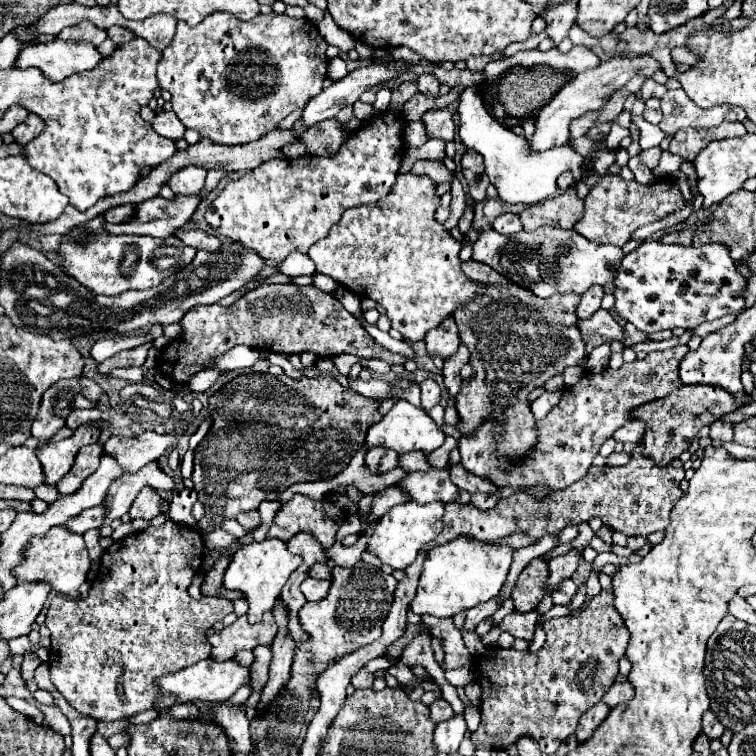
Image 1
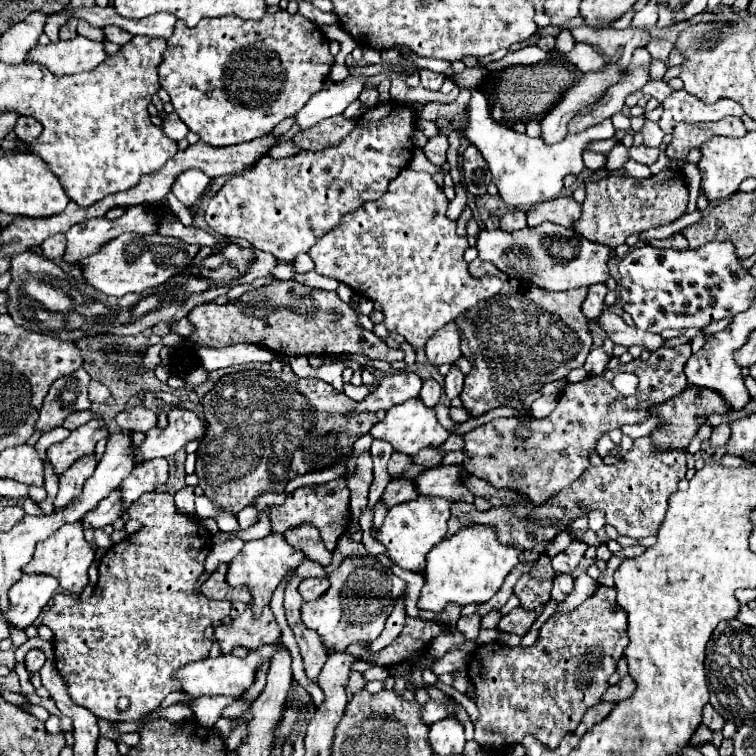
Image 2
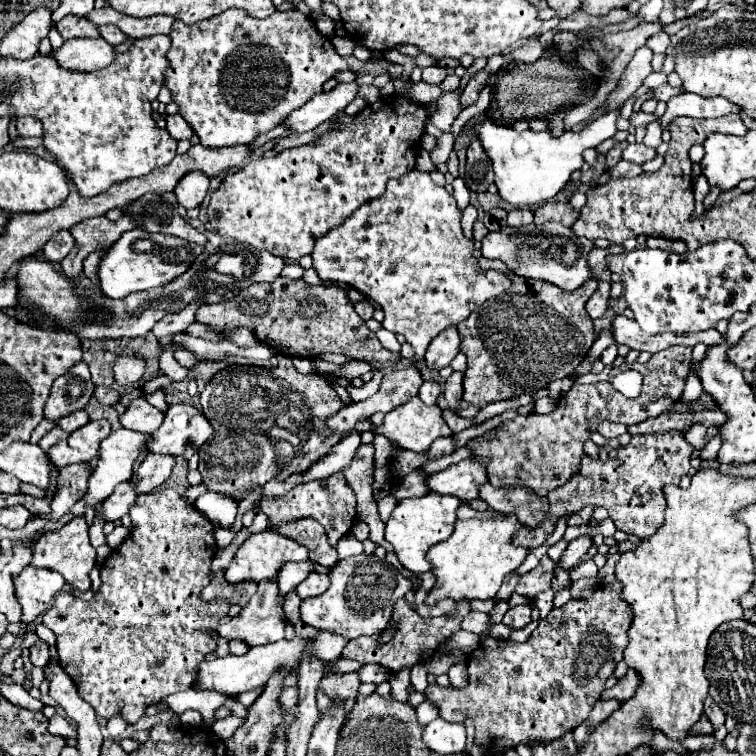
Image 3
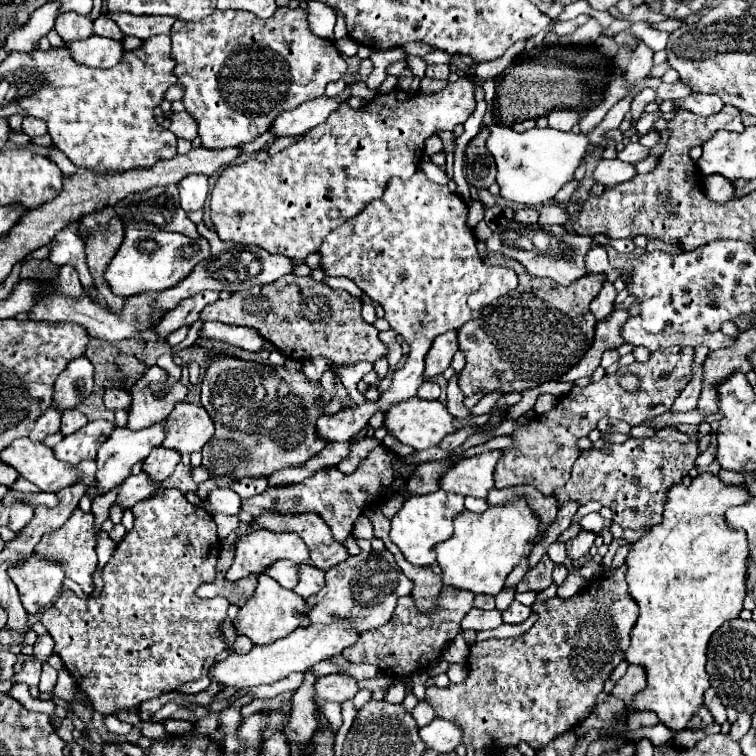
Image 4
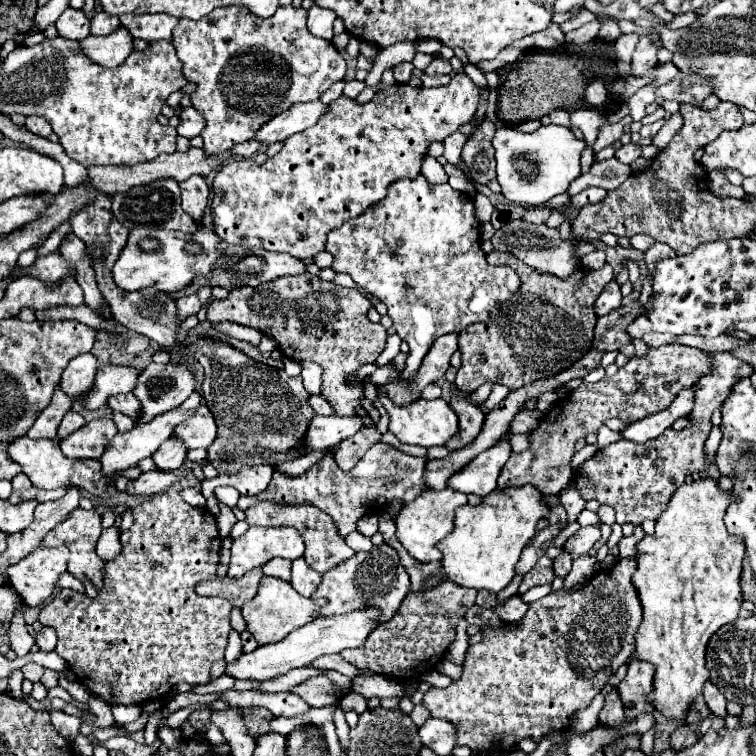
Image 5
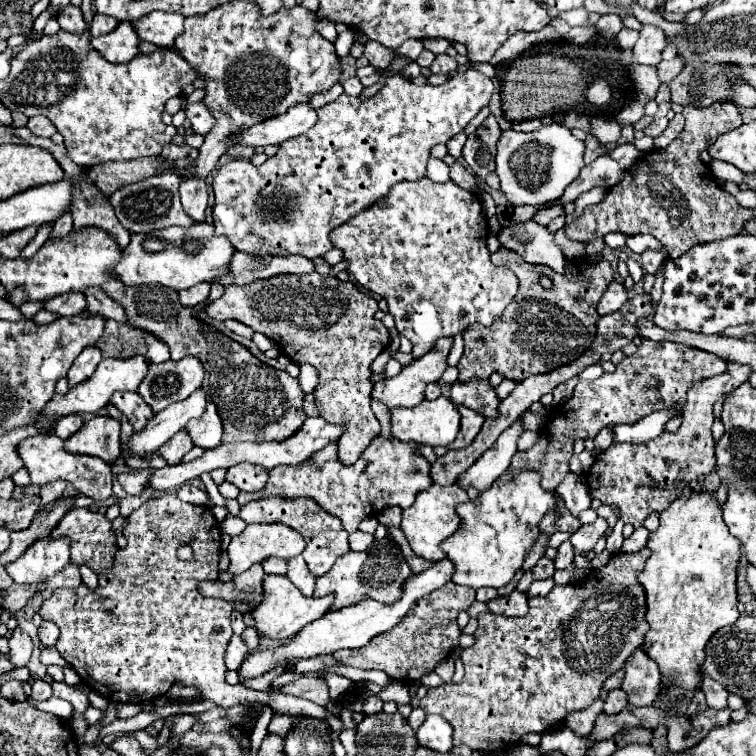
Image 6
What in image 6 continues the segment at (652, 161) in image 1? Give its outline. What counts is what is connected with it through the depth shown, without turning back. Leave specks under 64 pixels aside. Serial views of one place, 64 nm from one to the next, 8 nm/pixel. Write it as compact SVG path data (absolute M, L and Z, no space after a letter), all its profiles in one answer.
M620 144L610 152L610 158L614 158L622 168L630 168L638 158L640 158L640 150L636 150L634 144Z

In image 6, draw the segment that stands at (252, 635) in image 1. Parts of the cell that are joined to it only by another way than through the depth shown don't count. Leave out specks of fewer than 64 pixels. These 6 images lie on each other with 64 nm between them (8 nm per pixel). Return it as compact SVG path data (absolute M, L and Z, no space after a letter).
M264 574L262 602L248 614L254 618L254 622L256 622L254 628L256 628L260 638L286 640L286 638L292 638L300 628L304 628L306 624L310 624L312 620L316 620L324 612L328 612L332 602L334 602L334 596L324 596L324 598L302 596L300 590L286 576L268 576L268 574Z

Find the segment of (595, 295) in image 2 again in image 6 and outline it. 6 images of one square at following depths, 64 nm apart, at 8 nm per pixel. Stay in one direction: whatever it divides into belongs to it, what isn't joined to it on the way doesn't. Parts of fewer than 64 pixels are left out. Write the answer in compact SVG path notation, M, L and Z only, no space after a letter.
M614 280L614 282L610 282L610 286L606 288L604 296L600 298L596 310L598 310L600 316L606 316L606 314L616 312L616 310L626 302L626 300L628 300L628 292L624 290L624 286L622 286L620 282Z

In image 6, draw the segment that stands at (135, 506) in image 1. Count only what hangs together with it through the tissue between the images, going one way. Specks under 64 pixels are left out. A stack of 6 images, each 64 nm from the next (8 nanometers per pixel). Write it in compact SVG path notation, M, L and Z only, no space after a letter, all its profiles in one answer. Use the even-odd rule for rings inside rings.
M164 492L160 498L146 500L138 510L134 510L128 516L126 530L130 532L130 534L124 534L126 546L116 552L114 566L108 570L108 574L104 576L100 574L98 588L94 592L82 584L74 592L70 590L66 600L66 588L58 588L48 600L44 600L40 608L40 616L44 620L54 622L60 628L56 650L76 670L76 674L80 676L82 684L86 684L86 688L102 694L104 698L116 704L118 702L144 704L164 696L172 684L182 682L184 686L200 688L202 698L208 698L224 708L230 708L236 704L246 704L246 706L268 704L274 710L274 714L312 716L320 720L328 716L324 708L304 698L294 698L284 692L268 692L268 690L244 692L244 688L228 686L224 682L224 674L226 674L224 652L232 636L232 628L230 628L232 606L226 600L204 598L196 590L196 584L200 580L218 578L222 536L210 508L182 502L176 494ZM188 542L190 542L190 548L194 550L194 556L192 560L180 560L176 556L176 550Z

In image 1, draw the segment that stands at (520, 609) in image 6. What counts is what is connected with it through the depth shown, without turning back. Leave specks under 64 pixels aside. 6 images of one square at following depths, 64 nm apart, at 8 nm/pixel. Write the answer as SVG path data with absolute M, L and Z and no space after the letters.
M532 610L532 612L528 612L528 614L512 612L512 614L508 614L508 616L502 620L500 628L502 628L504 632L512 634L514 638L524 638L524 640L532 642L532 640L534 640L534 630L536 630L538 618L540 618L540 614L538 614L536 610Z

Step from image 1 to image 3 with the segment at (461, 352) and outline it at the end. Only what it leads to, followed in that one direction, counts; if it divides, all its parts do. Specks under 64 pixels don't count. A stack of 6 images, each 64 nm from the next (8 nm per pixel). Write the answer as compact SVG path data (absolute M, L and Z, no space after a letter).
M452 372L452 376L446 380L444 396L446 396L452 410L456 410L460 400L462 400L462 378L464 378L462 372Z

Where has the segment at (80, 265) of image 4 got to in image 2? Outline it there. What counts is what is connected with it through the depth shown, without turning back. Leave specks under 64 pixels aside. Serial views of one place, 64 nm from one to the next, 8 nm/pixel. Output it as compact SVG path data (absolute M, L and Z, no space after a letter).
M58 233L50 236L41 244L42 254L46 258L58 258L66 251L66 236L64 233Z

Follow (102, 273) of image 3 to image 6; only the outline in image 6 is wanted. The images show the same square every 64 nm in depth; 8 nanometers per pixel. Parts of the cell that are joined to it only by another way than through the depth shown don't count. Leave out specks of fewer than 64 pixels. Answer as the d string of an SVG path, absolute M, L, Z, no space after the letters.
M206 222L192 224L190 228L170 226L158 232L132 234L120 264L116 264L116 276L124 286L160 284L180 292L184 288L192 288L194 284L212 282L216 276L226 274L232 254L232 244L224 240L224 236L216 236L214 228Z

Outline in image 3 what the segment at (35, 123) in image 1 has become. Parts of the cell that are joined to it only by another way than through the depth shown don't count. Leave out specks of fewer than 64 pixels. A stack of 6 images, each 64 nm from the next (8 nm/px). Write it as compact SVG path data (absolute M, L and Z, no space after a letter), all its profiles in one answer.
M18 118L16 128L20 136L42 136L42 124L34 118Z

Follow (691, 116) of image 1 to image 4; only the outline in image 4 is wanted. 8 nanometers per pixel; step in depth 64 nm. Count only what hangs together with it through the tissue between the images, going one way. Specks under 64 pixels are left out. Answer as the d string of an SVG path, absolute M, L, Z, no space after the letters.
M690 94L684 100L674 100L674 110L688 110L698 116L712 116L724 108L724 102L720 96L708 96L708 94Z

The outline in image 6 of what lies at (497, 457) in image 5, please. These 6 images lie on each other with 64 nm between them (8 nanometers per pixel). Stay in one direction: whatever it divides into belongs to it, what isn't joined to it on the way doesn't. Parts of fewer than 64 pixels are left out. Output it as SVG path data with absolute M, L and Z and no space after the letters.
M516 420L508 430L502 432L490 450L486 450L464 474L460 474L456 484L460 484L464 490L476 488L478 492L490 488L490 484L494 484L508 470L508 464L516 454L516 440L522 432L524 430L520 428L520 420Z

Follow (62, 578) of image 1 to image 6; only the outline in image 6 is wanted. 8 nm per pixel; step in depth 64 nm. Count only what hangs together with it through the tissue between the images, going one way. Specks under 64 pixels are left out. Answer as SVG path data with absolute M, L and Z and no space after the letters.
M72 508L62 520L60 524L54 528L52 532L54 536L64 536L64 538L70 538L70 560L76 564L76 566L88 566L92 568L96 574L100 574L102 570L108 570L112 568L114 564L114 554L118 550L116 546L116 534L112 532L112 524L106 520L104 514L100 512L94 512L94 510L88 510L88 508Z

